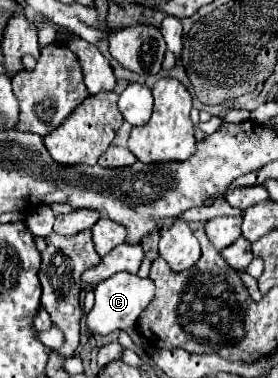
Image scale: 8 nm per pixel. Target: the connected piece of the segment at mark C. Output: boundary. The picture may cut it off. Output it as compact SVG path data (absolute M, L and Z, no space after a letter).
M115 273L115 277L109 277L109 281L101 281L95 287L95 305L93 305L93 309L85 317L85 321L87 321L87 335L91 335L91 337L105 337L105 335L113 333L113 331L121 329L121 331L125 331L133 339L133 343L137 347L141 347L149 356L153 356L156 351L155 345L153 348L144 337L135 331L137 317L149 305L153 295L155 295L155 285L151 283L151 279L141 279L141 277L131 275L131 273Z

